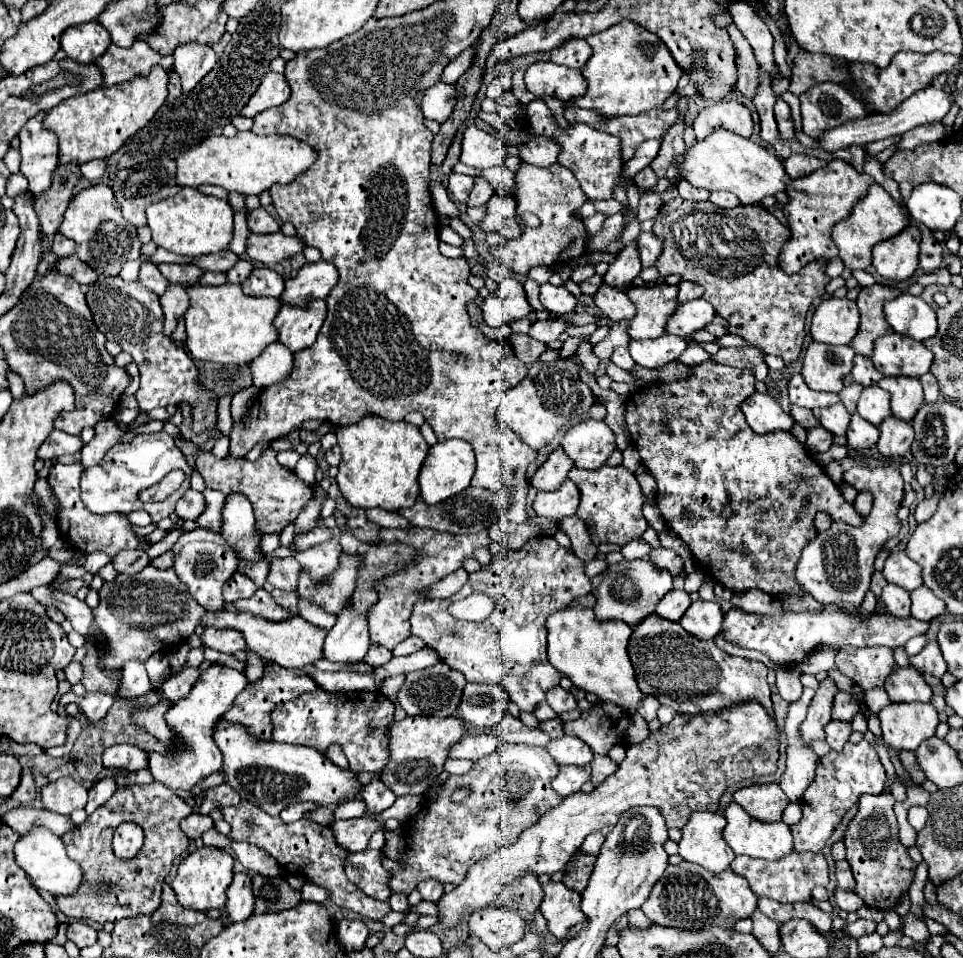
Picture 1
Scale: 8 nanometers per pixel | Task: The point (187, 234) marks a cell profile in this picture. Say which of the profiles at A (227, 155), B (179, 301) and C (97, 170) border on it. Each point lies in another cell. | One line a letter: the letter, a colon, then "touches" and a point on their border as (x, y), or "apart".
A: touches (190, 186)
B: apart
C: apart

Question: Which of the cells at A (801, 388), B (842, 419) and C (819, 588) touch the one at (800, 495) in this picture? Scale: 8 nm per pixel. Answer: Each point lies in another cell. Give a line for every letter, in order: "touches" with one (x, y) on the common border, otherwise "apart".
A: apart
B: apart
C: touches (797, 560)

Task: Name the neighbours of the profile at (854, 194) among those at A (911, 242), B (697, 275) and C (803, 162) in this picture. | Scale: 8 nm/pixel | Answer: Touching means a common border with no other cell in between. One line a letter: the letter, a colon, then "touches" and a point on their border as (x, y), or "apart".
A: apart
B: touches (779, 254)
C: touches (808, 173)

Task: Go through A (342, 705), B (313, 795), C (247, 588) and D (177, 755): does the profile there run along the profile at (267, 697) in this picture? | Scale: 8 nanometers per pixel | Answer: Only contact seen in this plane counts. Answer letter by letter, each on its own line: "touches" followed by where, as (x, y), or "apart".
A: touches (282, 705)
B: touches (245, 729)
C: apart
D: touches (234, 701)

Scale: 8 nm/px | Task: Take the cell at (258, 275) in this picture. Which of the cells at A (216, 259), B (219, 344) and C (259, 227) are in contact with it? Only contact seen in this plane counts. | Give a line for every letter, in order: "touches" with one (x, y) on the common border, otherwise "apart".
A: apart
B: touches (255, 296)
C: apart

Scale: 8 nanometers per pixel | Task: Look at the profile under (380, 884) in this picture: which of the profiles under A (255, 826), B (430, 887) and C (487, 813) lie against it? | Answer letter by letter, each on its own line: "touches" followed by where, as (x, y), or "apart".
A: touches (357, 885)
B: apart
C: touches (388, 881)

